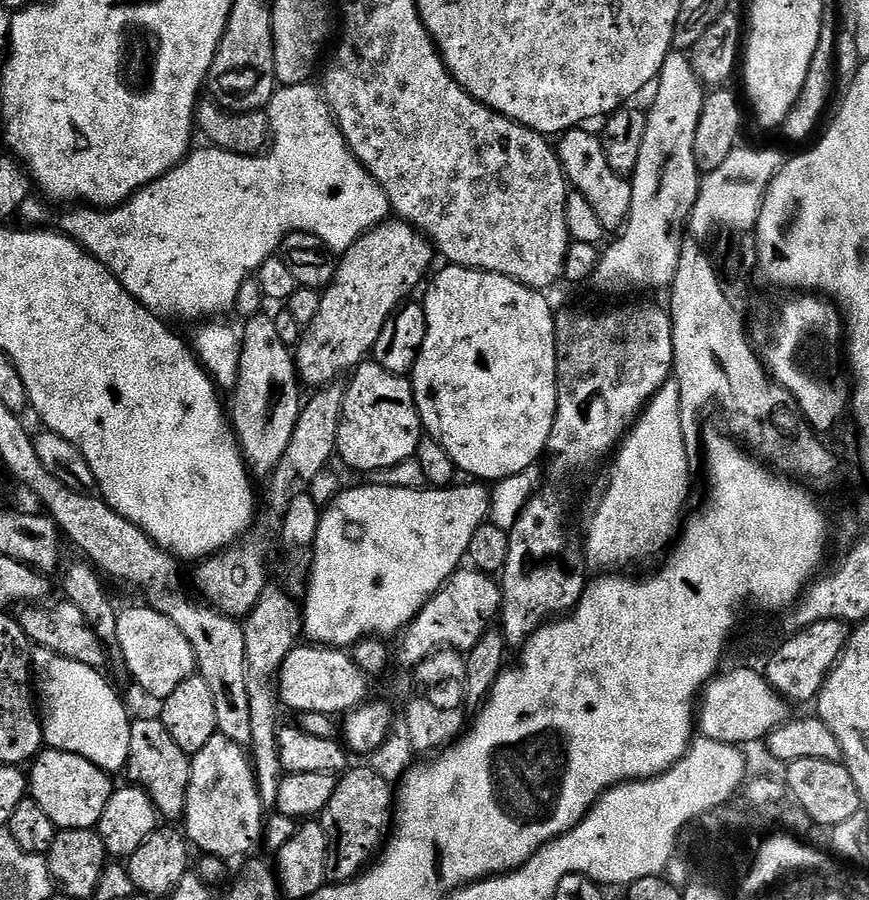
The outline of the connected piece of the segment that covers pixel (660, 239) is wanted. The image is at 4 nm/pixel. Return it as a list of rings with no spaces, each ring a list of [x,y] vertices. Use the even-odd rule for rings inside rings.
[[[673,50],[669,52],[666,62],[662,62],[662,70],[654,81],[654,89],[655,88],[656,97],[652,100],[652,108],[649,107],[647,109],[648,121],[646,122],[646,134],[642,134],[642,150],[638,153],[638,166],[630,178],[632,182],[632,201],[630,202],[628,221],[624,223],[624,227],[620,229],[618,235],[613,239],[617,240],[614,241],[608,249],[606,247],[603,249],[598,266],[594,270],[590,281],[591,287],[596,287],[600,292],[644,292],[647,288],[667,289],[674,278],[674,270],[678,270],[678,254],[686,239],[685,233],[682,234],[680,231],[682,231],[683,228],[685,231],[686,225],[689,223],[692,211],[694,210],[694,202],[698,198],[702,173],[694,158],[694,134],[698,130],[698,118],[702,118],[702,106],[704,105],[706,86],[698,78],[691,59],[689,59],[683,51]]]

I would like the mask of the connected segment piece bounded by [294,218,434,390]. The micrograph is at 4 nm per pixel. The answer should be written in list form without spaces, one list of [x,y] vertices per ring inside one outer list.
[[[389,218],[376,228],[371,228],[366,235],[358,238],[358,242],[354,242],[354,246],[346,249],[339,257],[334,278],[323,289],[318,315],[314,322],[303,329],[300,342],[294,349],[299,379],[307,387],[309,384],[309,389],[315,390],[337,381],[343,372],[351,373],[356,365],[365,363],[374,342],[378,342],[378,334],[388,315],[413,295],[412,291],[419,286],[424,275],[429,275],[428,267],[432,264],[432,256],[434,257],[434,249],[429,244],[428,237],[399,218]]]

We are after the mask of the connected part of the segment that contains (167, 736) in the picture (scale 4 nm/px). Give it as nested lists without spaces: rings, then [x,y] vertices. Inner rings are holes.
[[[159,718],[152,720],[132,720],[130,730],[130,754],[128,755],[128,767],[126,776],[129,776],[131,783],[137,788],[146,790],[150,794],[150,802],[154,802],[157,813],[164,816],[165,821],[172,822],[175,818],[183,817],[186,804],[186,794],[190,784],[190,770],[192,761],[189,753],[174,742],[174,737],[162,726]]]

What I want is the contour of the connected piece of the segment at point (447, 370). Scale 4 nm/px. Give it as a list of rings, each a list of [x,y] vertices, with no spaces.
[[[444,266],[444,269],[431,277],[432,285],[428,293],[422,297],[424,313],[426,314],[426,338],[422,342],[422,350],[416,359],[416,365],[412,367],[410,379],[412,393],[416,399],[416,409],[420,415],[420,423],[423,431],[431,439],[436,440],[454,458],[457,469],[464,472],[465,477],[476,482],[495,482],[505,480],[514,474],[522,474],[527,468],[533,467],[536,459],[545,455],[550,430],[554,426],[558,398],[556,397],[556,318],[554,308],[548,305],[548,300],[543,291],[527,288],[517,280],[506,278],[497,272],[479,272],[473,268],[457,268]]]

